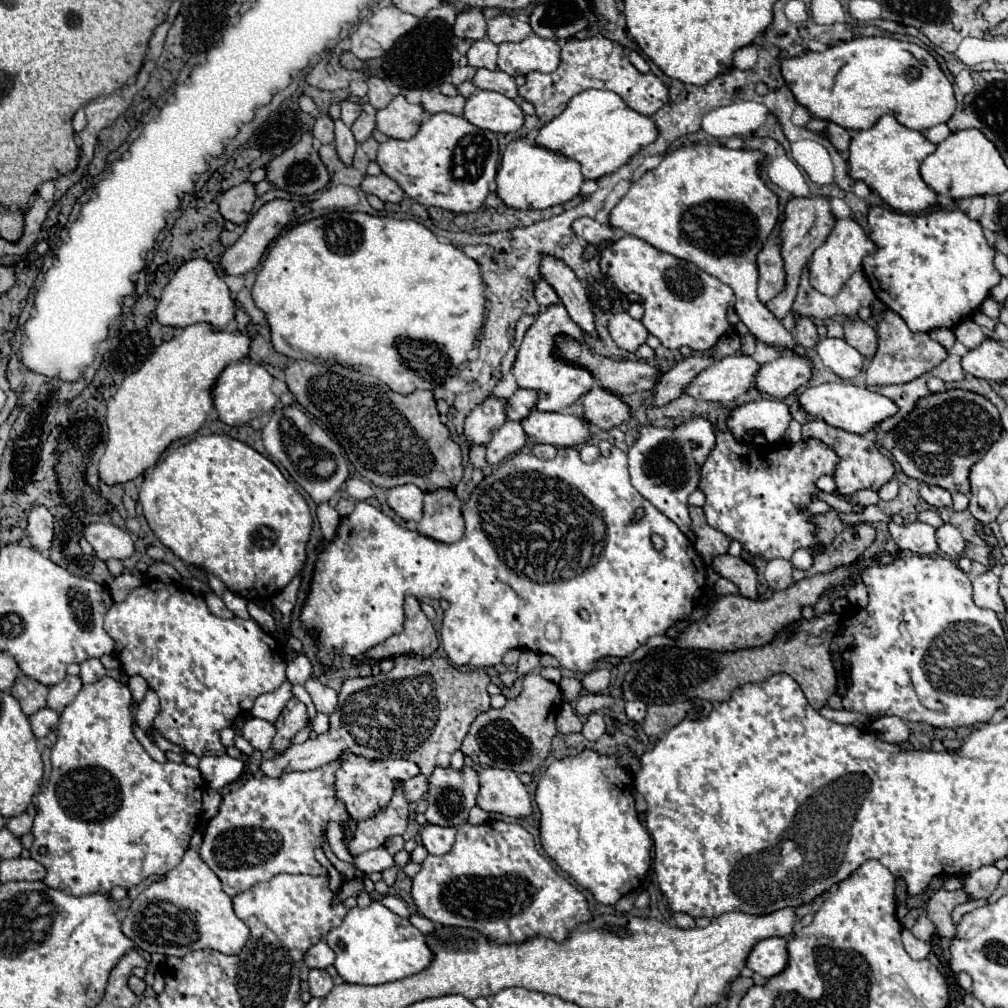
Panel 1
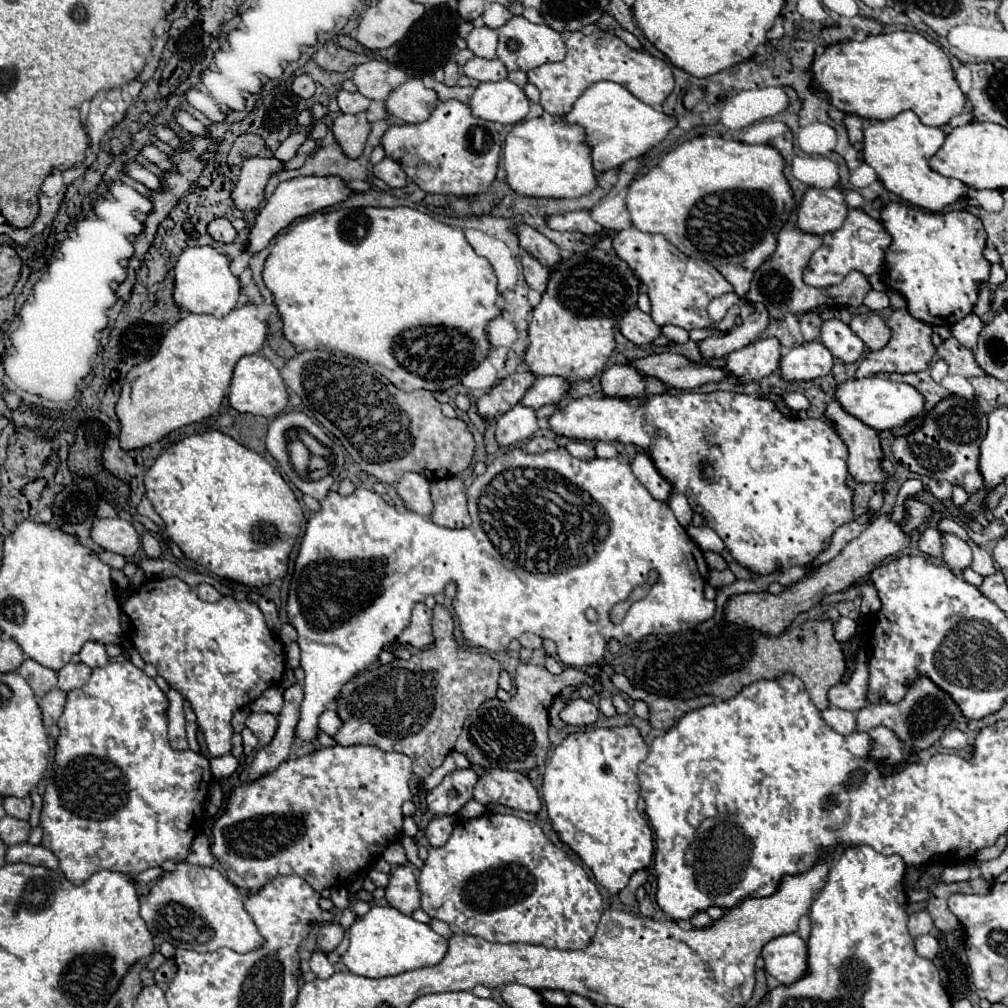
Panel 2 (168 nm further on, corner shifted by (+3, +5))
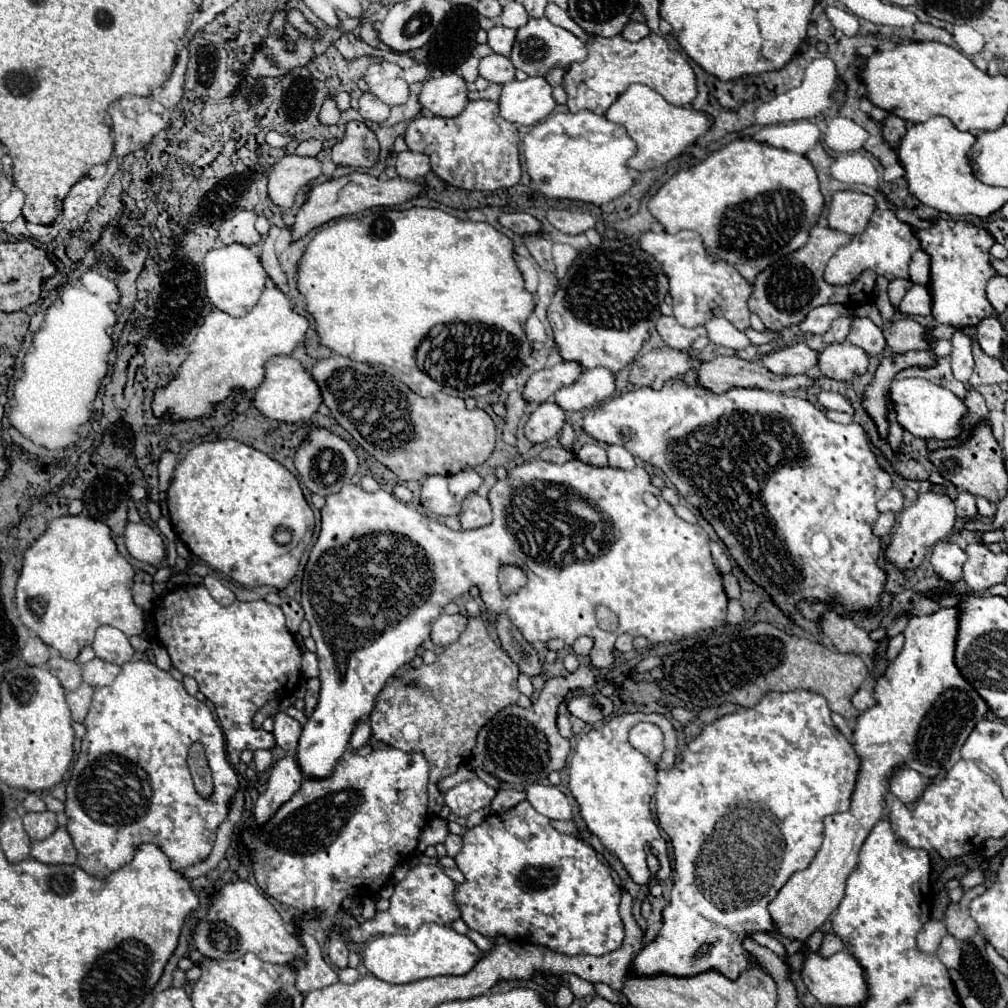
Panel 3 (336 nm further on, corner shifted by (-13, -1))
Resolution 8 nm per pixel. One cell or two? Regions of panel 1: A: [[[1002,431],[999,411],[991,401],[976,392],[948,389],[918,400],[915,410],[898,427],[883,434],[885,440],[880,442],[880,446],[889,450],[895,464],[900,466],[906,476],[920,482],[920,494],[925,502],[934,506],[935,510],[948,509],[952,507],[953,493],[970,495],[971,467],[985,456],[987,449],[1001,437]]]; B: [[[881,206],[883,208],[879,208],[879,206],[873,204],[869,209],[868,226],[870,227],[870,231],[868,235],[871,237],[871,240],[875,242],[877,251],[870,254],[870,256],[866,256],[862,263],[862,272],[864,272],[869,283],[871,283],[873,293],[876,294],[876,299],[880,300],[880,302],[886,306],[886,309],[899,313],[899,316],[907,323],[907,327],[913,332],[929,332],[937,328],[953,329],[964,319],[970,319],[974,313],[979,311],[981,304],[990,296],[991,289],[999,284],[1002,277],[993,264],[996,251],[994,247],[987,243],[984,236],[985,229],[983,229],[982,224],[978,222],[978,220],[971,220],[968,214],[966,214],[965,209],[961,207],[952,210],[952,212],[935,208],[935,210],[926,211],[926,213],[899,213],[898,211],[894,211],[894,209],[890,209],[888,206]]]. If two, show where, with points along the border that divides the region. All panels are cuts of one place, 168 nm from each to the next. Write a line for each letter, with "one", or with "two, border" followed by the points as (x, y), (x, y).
A: two, border (920, 483), (940, 485), (951, 495)
B: one

